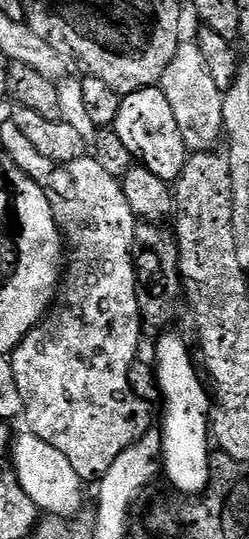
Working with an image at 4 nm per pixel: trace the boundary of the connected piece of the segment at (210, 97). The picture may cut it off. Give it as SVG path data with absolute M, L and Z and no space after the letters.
M181 42L180 48L178 48L174 53L174 61L170 61L170 65L166 65L166 73L163 75L162 78L160 78L158 86L161 91L164 91L166 93L167 100L170 101L170 107L174 109L174 115L178 117L178 129L182 129L182 141L186 141L189 152L195 153L197 151L213 150L213 148L217 146L215 143L218 142L219 139L221 142L222 136L225 134L223 123L223 97L225 92L220 91L218 89L218 85L214 85L214 76L210 74L210 65L206 65L206 57L202 57L202 49L200 48L199 42Z

